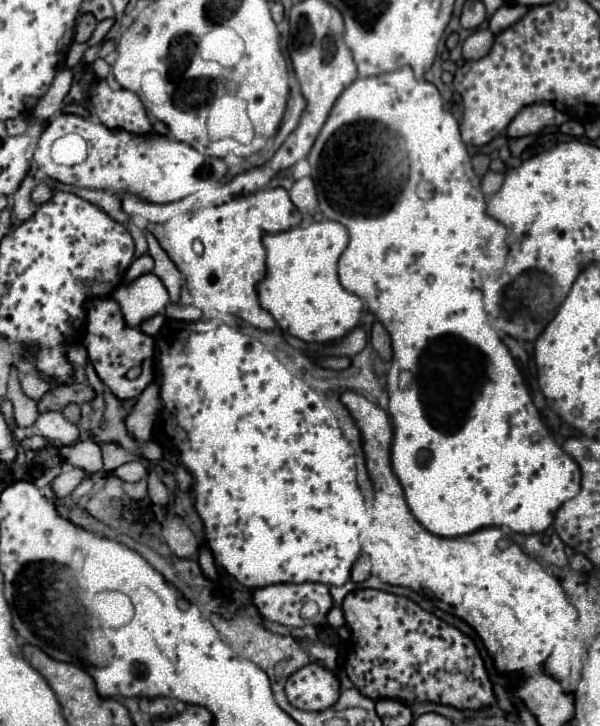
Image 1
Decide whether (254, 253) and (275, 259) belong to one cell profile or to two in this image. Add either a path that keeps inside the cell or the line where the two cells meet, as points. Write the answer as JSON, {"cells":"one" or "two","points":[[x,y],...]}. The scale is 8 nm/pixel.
{"cells":"two","points":[[270,314],[260,305],[257,292],[257,286],[265,277],[266,272],[266,250],[262,243],[262,237],[266,233],[276,234],[303,224]]}

